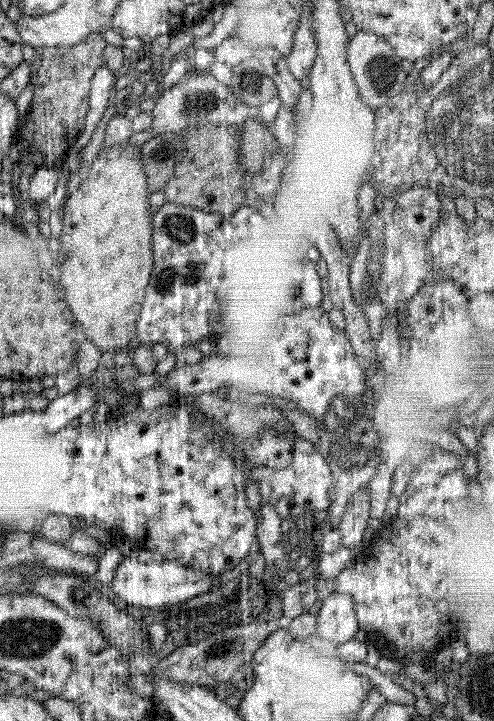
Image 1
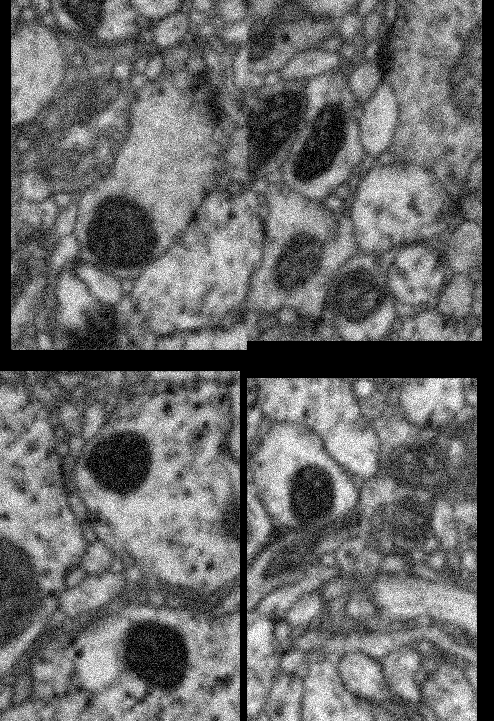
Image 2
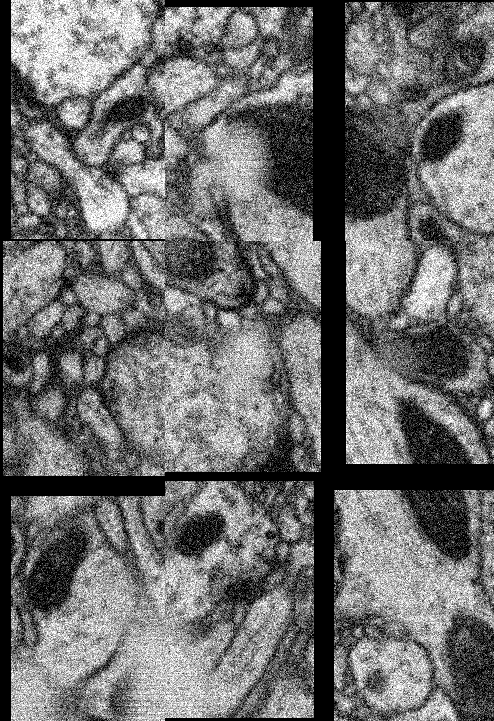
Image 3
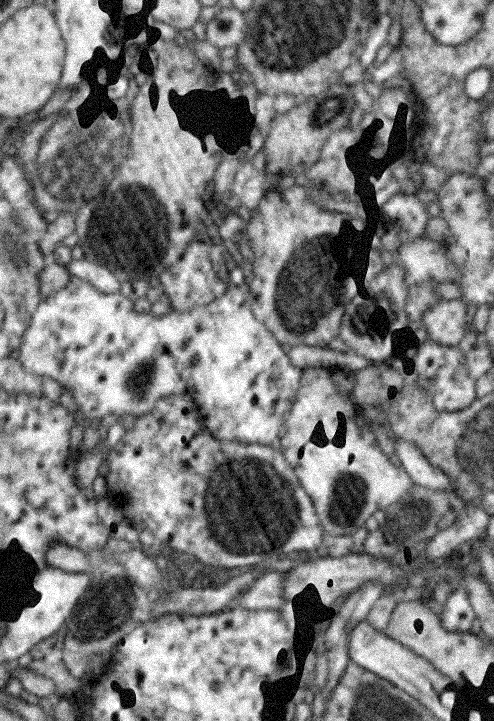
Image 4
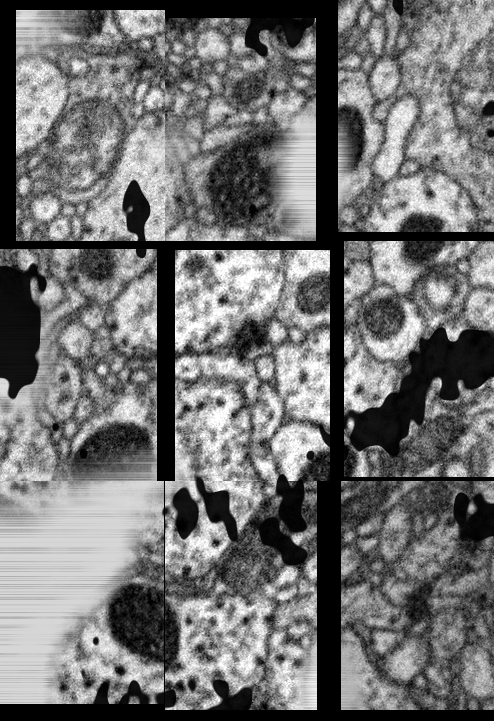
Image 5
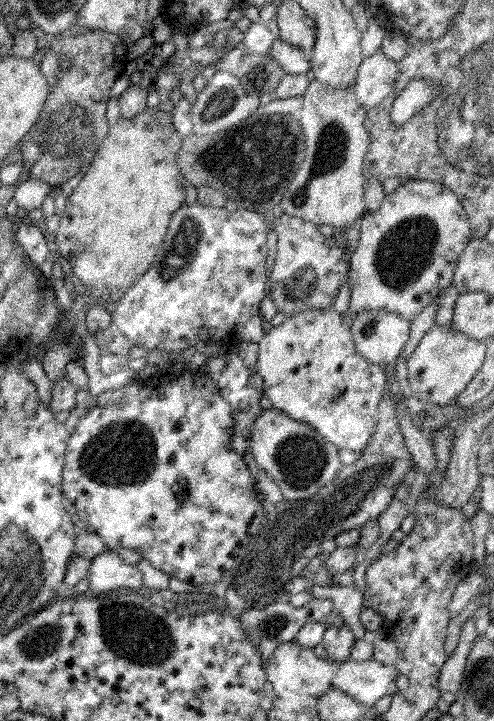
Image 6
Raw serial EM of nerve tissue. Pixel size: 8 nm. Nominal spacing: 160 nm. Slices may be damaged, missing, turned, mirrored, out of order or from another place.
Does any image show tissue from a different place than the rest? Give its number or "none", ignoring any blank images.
3

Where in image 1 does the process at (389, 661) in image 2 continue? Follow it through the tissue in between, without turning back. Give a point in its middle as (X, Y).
(288, 674)

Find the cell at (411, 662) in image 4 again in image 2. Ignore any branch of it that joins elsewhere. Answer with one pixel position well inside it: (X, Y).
(362, 674)

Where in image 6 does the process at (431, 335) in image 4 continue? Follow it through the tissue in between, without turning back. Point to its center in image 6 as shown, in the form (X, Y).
(479, 316)

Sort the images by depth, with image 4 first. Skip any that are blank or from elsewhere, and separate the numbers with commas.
4, 2, 5, 6, 1

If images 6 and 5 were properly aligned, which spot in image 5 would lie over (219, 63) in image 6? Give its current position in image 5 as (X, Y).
(205, 81)

